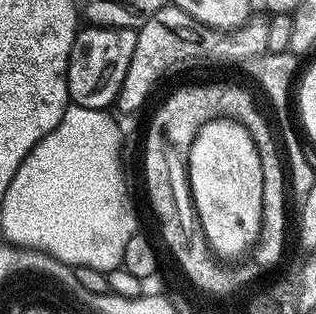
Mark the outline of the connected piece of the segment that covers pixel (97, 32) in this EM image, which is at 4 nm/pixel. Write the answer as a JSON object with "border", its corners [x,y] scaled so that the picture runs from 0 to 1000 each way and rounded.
{"border":[[[297,86],[244,96],[241,127],[215,185],[215,312],[237,338],[282,341],[316,360],[326,341],[364,331],[380,312],[399,220],[424,172],[430,102],[415,86]]]}

